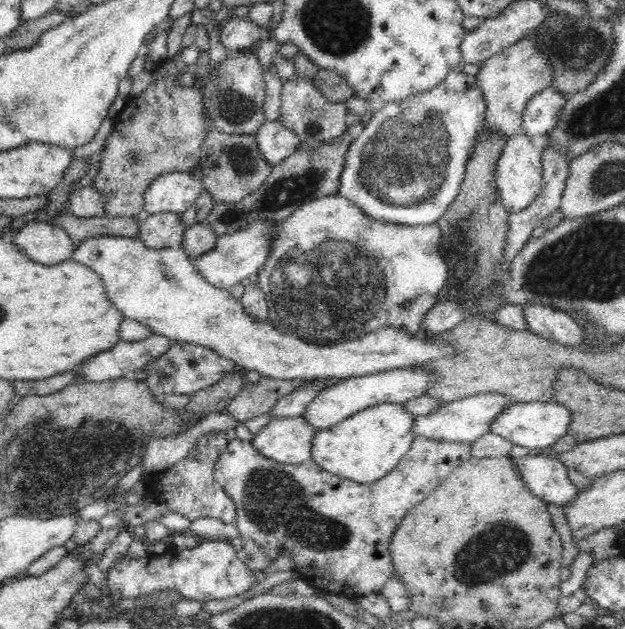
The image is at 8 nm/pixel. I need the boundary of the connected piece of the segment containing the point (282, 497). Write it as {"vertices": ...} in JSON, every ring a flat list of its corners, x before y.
{"vertices":[[236,437,228,441,225,451,218,457,213,475,234,501,238,511,235,527,240,537,253,540,271,560,280,556,278,550,287,550,294,557,293,569,302,580,323,593,334,592,352,599,371,592,378,593,393,576,389,544,398,524,414,506,436,490,454,469,471,458,470,442,415,438,411,449,390,474,362,484,330,474,312,459,302,464,276,462,262,456,252,443]]}

